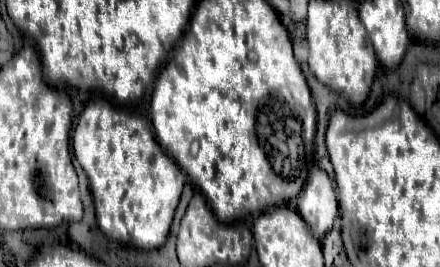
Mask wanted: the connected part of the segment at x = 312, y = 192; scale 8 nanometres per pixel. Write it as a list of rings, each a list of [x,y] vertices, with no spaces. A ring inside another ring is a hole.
[[[317,166],[311,168],[307,184],[299,194],[299,216],[317,240],[323,240],[337,220],[337,192],[333,180]]]

